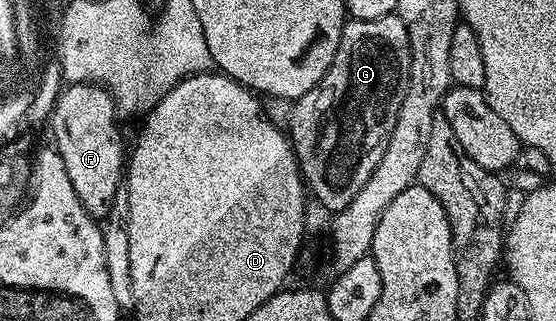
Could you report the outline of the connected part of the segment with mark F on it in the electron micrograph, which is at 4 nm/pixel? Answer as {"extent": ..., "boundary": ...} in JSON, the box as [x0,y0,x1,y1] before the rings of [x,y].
{"extent":[49,83,125,221],"boundary":[[[73,83],[64,86],[59,92],[49,118],[49,126],[55,134],[53,146],[61,161],[65,161],[65,173],[69,173],[69,181],[73,184],[77,197],[81,197],[81,205],[97,221],[107,218],[117,189],[125,177],[125,147],[123,151],[123,135],[115,124],[115,115],[117,116],[115,100],[106,87],[93,83]]]}

